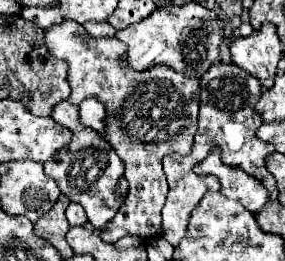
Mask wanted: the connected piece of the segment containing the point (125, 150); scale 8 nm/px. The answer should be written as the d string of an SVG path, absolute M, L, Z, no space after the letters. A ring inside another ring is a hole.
M64 21L60 25L46 29L46 45L54 57L64 59L70 65L68 83L70 83L72 93L70 93L68 101L74 105L80 105L86 97L96 97L98 101L104 103L104 107L106 107L104 141L108 141L116 149L118 157L126 165L124 177L130 183L130 191L128 191L128 197L126 197L124 205L120 207L118 215L100 233L102 241L114 243L126 235L136 235L142 239L162 235L160 211L162 211L162 205L164 205L164 199L168 193L168 183L166 183L166 177L162 171L162 157L168 153L186 155L192 149L194 133L196 133L196 121L198 121L198 105L200 105L200 81L194 77L186 77L182 73L176 73L174 69L170 69L166 65L158 65L158 67L152 67L148 71L138 73L130 65L126 65L126 61L120 59L126 53L126 45L122 41L118 41L116 37L112 37L112 39L90 37L86 33L86 29L76 21Z

